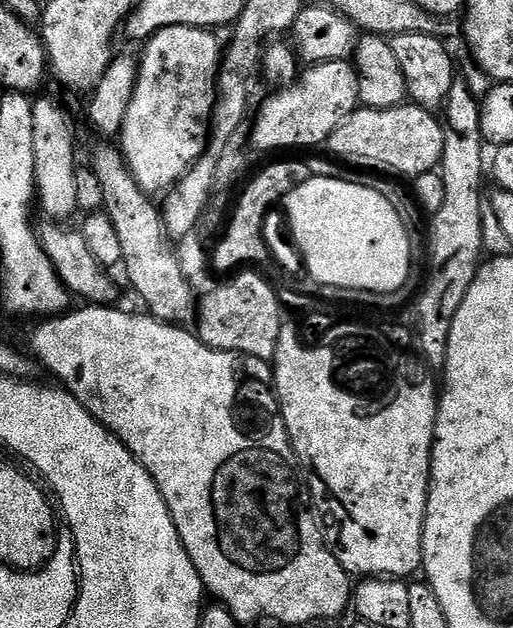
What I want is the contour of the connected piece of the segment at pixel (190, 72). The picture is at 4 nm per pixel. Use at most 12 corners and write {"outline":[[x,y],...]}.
{"outline":[[206,27],[142,44],[117,148],[148,197],[208,150],[225,50]]}

